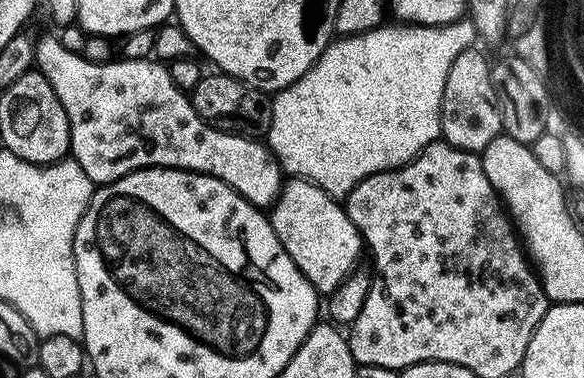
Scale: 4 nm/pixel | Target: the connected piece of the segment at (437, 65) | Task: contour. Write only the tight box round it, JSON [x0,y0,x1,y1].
[269,20,477,200]

